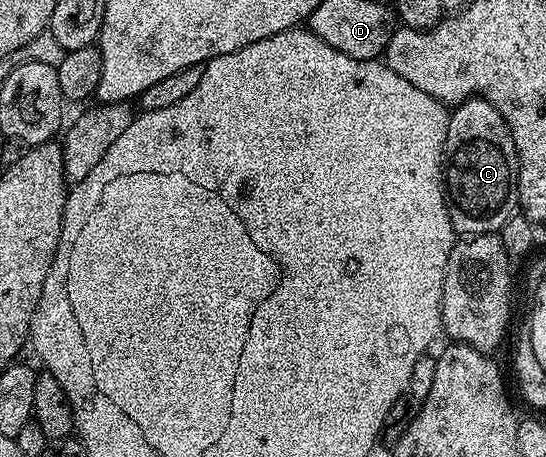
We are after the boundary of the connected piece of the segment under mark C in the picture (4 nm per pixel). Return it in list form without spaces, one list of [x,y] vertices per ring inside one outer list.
[[[470,97],[468,101],[462,101],[460,105],[454,106],[450,110],[447,119],[447,147],[445,150],[445,192],[447,194],[447,210],[451,216],[451,222],[455,228],[456,234],[470,235],[476,237],[482,233],[498,234],[500,227],[510,219],[516,216],[519,204],[519,152],[515,150],[513,143],[513,135],[509,131],[509,127],[505,123],[505,119],[497,111],[497,107],[493,107],[488,101],[484,101],[482,97]]]

